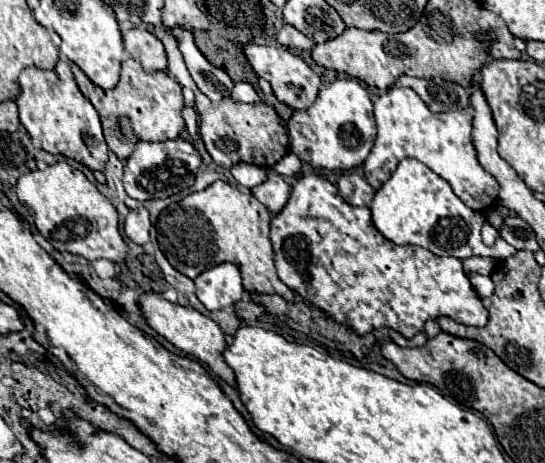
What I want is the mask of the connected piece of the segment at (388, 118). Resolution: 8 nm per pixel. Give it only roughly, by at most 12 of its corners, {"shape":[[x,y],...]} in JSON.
{"shape":[[416,91],[374,99],[364,163],[378,189],[414,157],[474,211],[498,205],[470,141],[472,109],[432,113]]}

